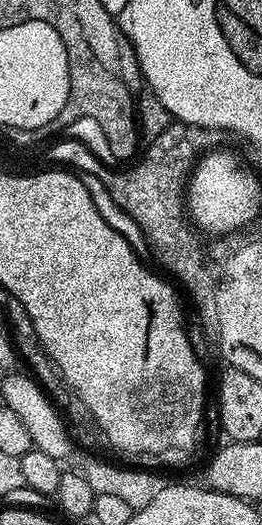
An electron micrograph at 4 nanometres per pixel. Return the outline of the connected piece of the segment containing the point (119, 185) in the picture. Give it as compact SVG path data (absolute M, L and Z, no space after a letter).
M172 122L168 126L168 130L164 130L164 134L160 134L160 138L156 138L155 140L149 141L145 145L144 151L141 153L142 161L139 162L139 164L131 163L129 166L131 168L126 168L123 170L123 172L117 172L114 168L109 168L108 165L105 164L102 160L97 160L96 157L93 156L92 153L89 152L88 149L85 148L84 145L81 144L78 140L62 140L59 139L57 142L59 144L51 143L49 145L50 148L50 156L52 159L55 160L55 165L58 166L69 166L71 169L77 170L79 173L81 172L87 172L88 174L94 174L96 177L100 178L100 180L103 182L104 186L107 187L107 190L109 194L112 196L112 201L116 202L117 206L120 206L122 210L124 210L125 214L128 214L128 217L132 218L133 222L136 222L140 230L143 232L143 236L146 239L146 247L148 249L149 255L154 255L156 259L159 260L160 263L163 264L164 267L170 268L170 270L177 270L180 266L189 266L189 264L204 264L204 258L208 254L208 248L205 248L204 245L201 244L200 241L198 241L199 233L195 231L195 229L192 227L191 221L188 219L188 211L187 211L187 181L190 178L191 172L194 171L195 163L203 156L205 156L208 152L211 150L217 149L219 147L218 144L221 142L221 140L224 140L223 133L219 132L217 128L201 128L200 126L196 126L195 124L183 124L181 122Z

